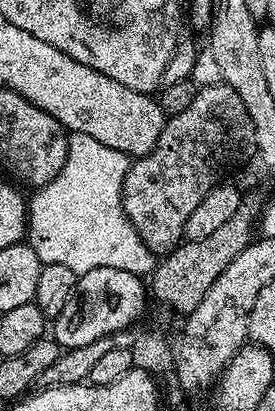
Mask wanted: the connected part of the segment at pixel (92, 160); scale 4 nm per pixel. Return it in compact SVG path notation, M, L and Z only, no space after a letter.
M79 132L69 133L68 154L66 155L64 166L44 187L37 189L33 193L34 197L31 195L28 200L28 242L32 246L32 250L36 250L36 258L40 258L40 262L43 265L56 264L58 266L68 266L68 270L72 270L78 277L85 274L88 270L96 270L104 266L112 266L116 270L128 270L130 274L136 274L143 278L151 275L156 265L156 253L143 242L140 234L136 234L132 222L122 209L122 183L131 163L131 157L125 156L120 150L112 150L112 146L104 146L104 142L96 142L96 138L88 138L88 134L80 134Z

